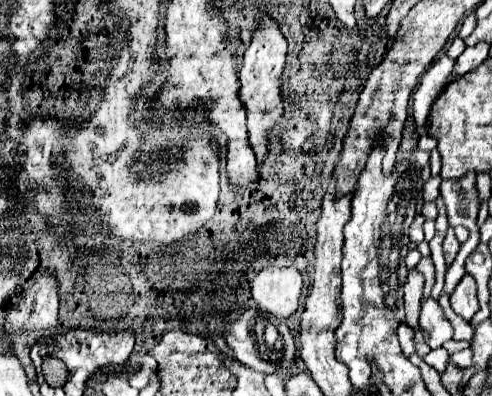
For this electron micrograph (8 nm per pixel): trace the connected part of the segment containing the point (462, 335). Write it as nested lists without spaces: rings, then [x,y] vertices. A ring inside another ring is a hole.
[[[442,295],[438,303],[440,303],[440,307],[442,307],[442,311],[444,311],[446,319],[452,323],[454,339],[456,339],[456,341],[470,341],[470,339],[472,339],[472,335],[474,335],[474,329],[470,327],[470,323],[468,323],[468,321],[464,321],[464,319],[460,319],[460,317],[452,311],[450,301],[448,301],[448,297],[446,297],[446,295]]]

